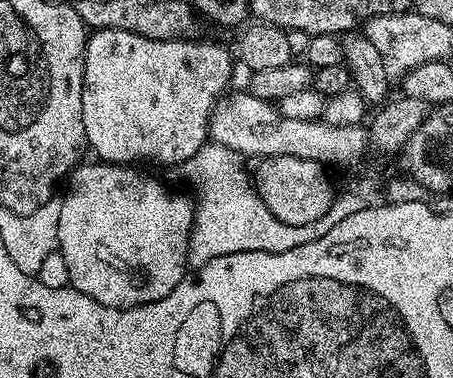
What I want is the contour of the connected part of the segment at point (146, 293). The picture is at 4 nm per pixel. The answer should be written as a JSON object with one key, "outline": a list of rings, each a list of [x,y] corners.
{"outline":[[[82,163],[69,174],[70,190],[67,191],[66,197],[61,198],[62,206],[60,207],[60,231],[58,232],[58,249],[62,261],[66,264],[66,277],[69,284],[76,291],[96,299],[109,309],[131,309],[137,305],[147,305],[153,301],[164,299],[172,287],[181,283],[183,277],[188,273],[188,247],[190,246],[190,232],[194,226],[194,206],[195,202],[189,196],[185,197],[182,193],[173,193],[170,189],[165,189],[160,182],[154,177],[145,177],[142,173],[137,173],[137,168],[127,167],[122,163],[94,163],[98,165],[86,165]]]}

